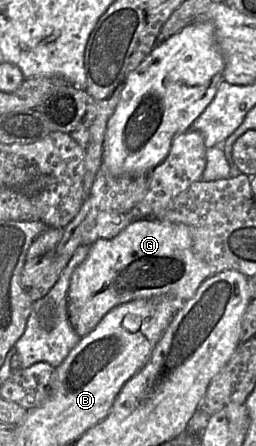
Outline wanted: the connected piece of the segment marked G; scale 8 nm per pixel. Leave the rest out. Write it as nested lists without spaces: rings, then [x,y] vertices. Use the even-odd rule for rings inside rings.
[[[156,218],[135,219],[114,237],[94,241],[87,257],[73,271],[67,295],[69,321],[82,337],[112,308],[135,299],[172,295],[184,303],[211,275],[208,264],[193,251],[186,225]]]

